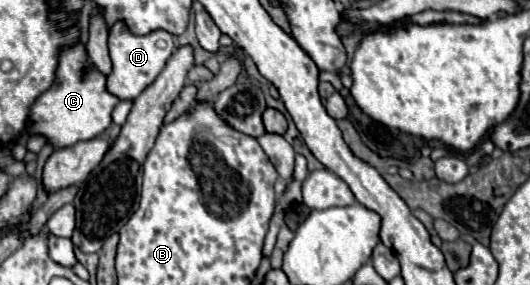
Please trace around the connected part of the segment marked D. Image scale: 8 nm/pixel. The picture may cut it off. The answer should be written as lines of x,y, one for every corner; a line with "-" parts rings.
116,23
108,35
108,45
110,45
110,59
112,59
112,73
108,75
106,87
110,93
114,93
120,99
130,99
134,101
164,69
168,59
172,57
176,45
174,37
162,29
148,33
148,35
132,35
122,23

